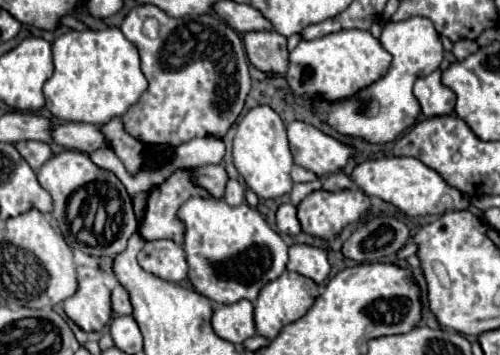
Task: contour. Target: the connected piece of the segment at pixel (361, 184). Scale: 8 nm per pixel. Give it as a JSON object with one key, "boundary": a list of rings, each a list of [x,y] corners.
{"boundary":[[[379,157],[361,161],[351,171],[351,181],[369,197],[379,197],[393,203],[399,211],[419,217],[419,215],[443,215],[445,211],[463,211],[469,207],[469,197],[461,191],[449,187],[441,175],[415,157]]]}

